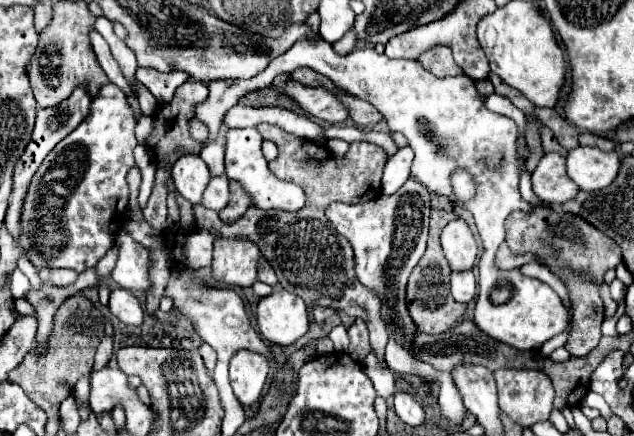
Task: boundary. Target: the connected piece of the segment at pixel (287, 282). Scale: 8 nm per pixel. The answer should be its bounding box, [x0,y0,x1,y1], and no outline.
[194,124,388,366]

